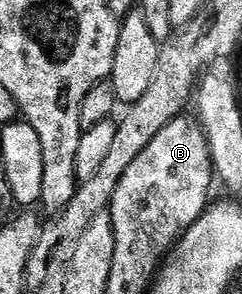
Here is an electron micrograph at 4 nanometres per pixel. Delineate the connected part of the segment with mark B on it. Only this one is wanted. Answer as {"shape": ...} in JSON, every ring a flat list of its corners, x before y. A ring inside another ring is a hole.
{"shape":[[181,115,162,128,133,164,128,166,118,182,108,209,114,226,114,251,118,253,118,272,140,270,140,266,148,264,142,260,150,260,152,240,162,240,162,236,164,240,168,240,180,226,189,230,209,205,214,158,203,129,196,124,192,126,187,118]]}

